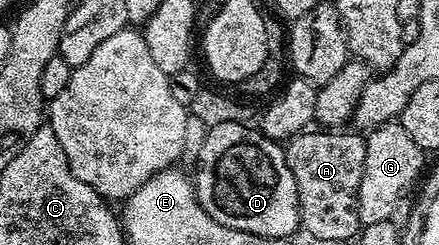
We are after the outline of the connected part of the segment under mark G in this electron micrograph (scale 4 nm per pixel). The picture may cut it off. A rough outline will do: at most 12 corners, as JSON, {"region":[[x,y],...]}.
{"region":[[401,122],[366,136],[358,213],[395,219],[423,175],[422,148]]}

